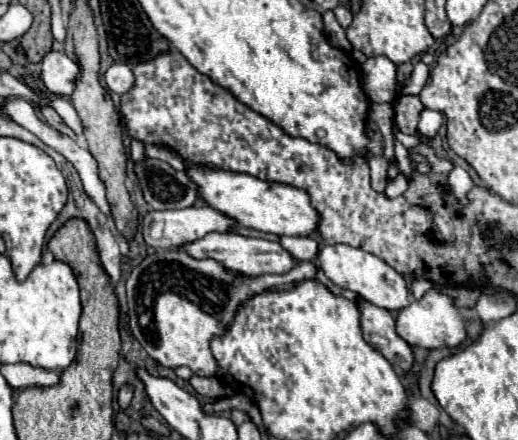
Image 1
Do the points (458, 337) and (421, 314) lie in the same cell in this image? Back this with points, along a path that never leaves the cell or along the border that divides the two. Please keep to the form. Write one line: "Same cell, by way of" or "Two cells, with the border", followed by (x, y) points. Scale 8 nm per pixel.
Same cell, by way of (439, 313)

